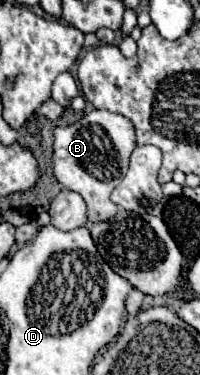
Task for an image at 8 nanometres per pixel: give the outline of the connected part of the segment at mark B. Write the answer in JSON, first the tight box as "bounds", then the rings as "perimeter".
{"bounds":[54,110,136,222],"perimeter":[[[90,110],[72,126],[54,130],[54,176],[62,184],[62,188],[78,192],[88,204],[88,220],[104,222],[110,220],[118,206],[110,200],[110,192],[120,184],[120,178],[126,174],[128,156],[136,148],[136,134],[130,120],[124,116],[106,112],[106,110]]]}

